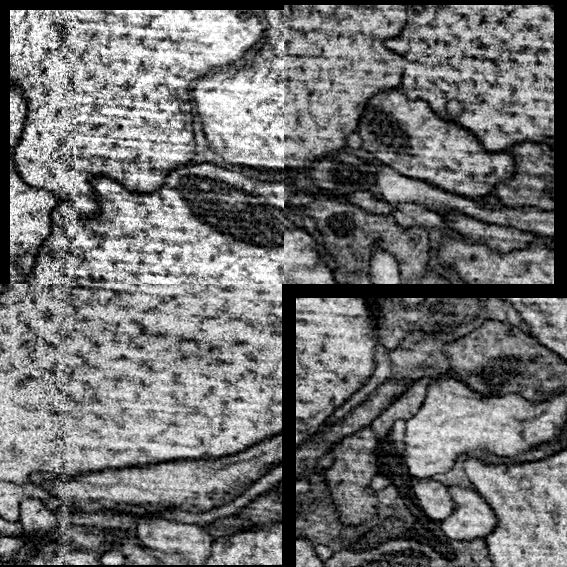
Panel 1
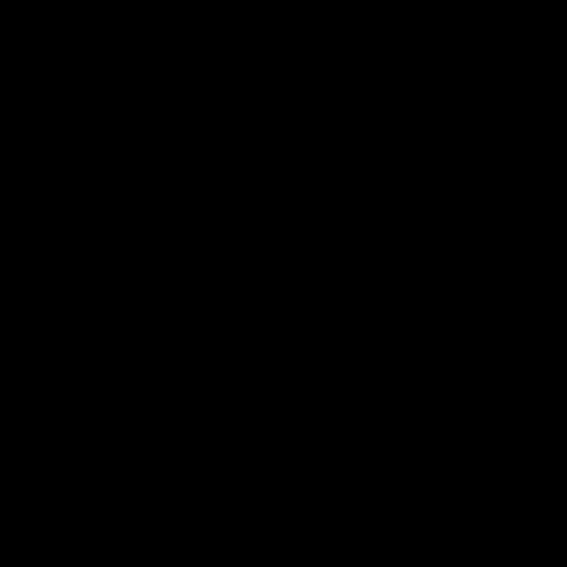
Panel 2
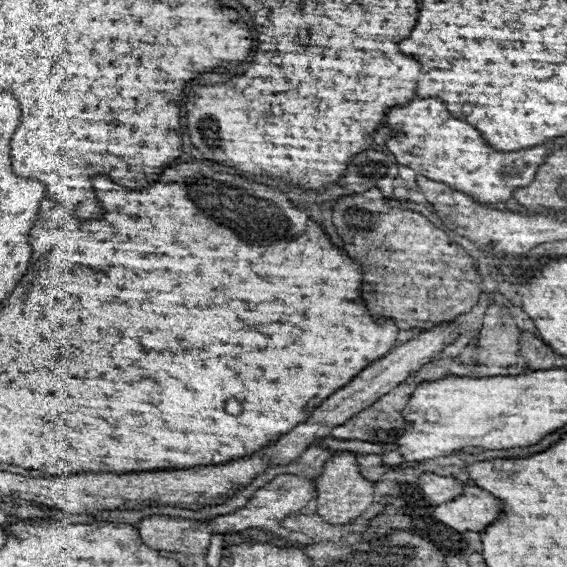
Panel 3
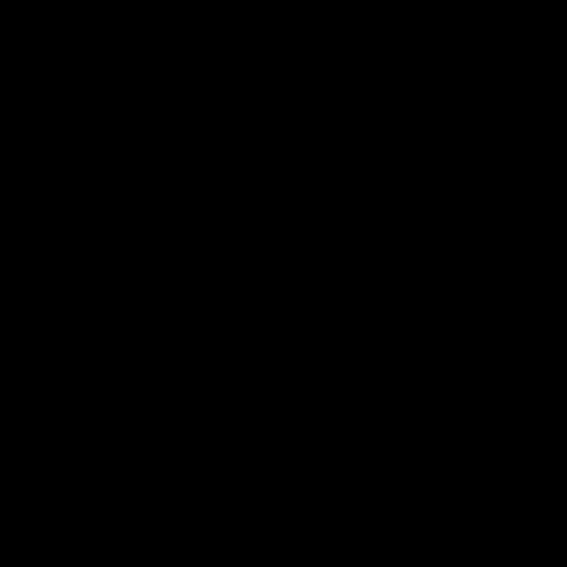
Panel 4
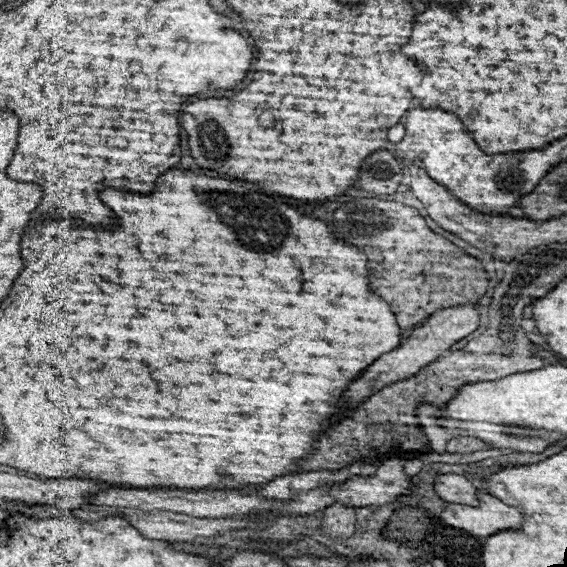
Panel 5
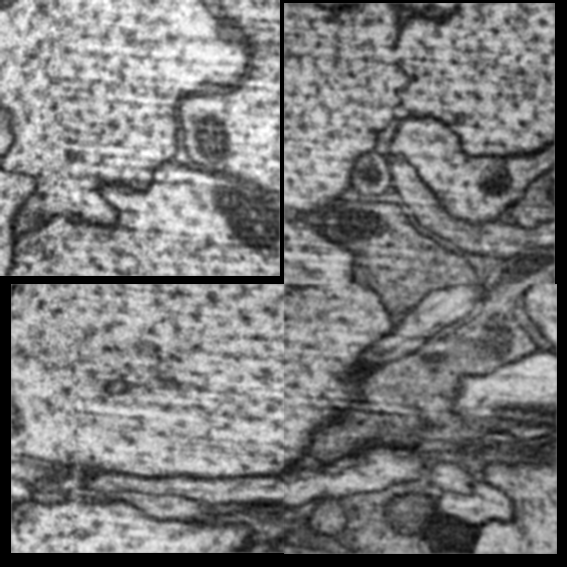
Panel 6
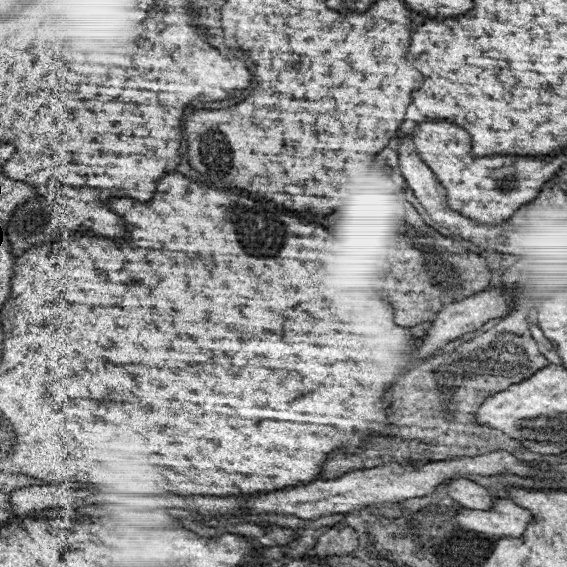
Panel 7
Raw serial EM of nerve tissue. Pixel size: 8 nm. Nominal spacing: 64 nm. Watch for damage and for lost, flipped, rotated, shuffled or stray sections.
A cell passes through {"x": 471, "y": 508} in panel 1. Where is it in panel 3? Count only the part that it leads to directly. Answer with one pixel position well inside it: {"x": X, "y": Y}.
{"x": 475, "y": 510}

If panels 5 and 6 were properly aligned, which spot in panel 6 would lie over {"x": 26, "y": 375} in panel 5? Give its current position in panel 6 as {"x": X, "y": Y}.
{"x": 36, "y": 360}

